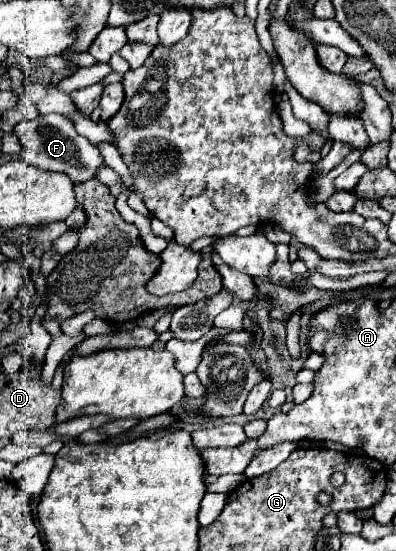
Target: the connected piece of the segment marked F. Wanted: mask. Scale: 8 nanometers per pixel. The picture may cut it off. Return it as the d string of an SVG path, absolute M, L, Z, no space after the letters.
M40 114L34 120L24 120L16 126L16 136L20 138L22 146L24 146L24 160L38 166L38 168L46 168L52 172L64 172L68 174L74 182L84 182L94 178L94 172L104 166L104 158L100 156L100 150L92 144L88 144L88 140L84 140L76 130L74 124L60 116L60 114Z

